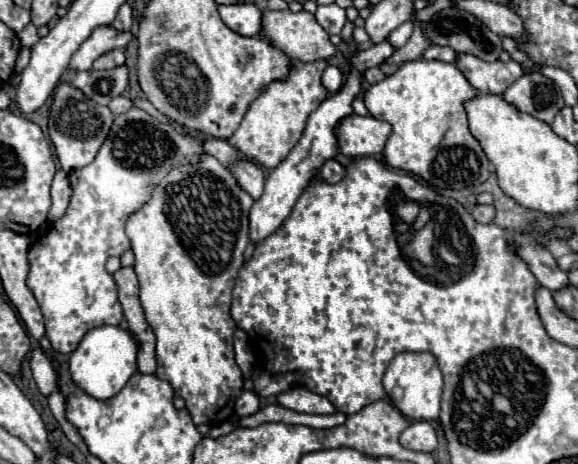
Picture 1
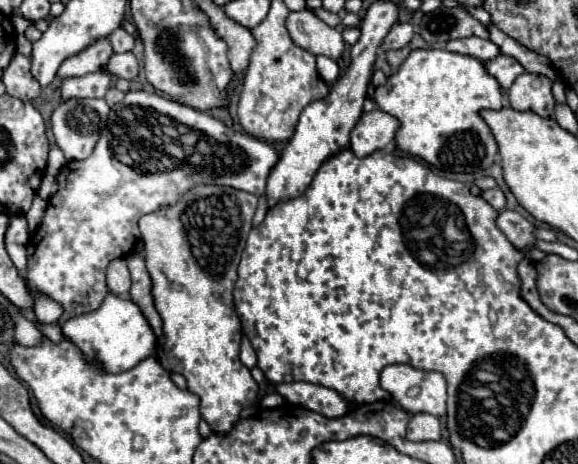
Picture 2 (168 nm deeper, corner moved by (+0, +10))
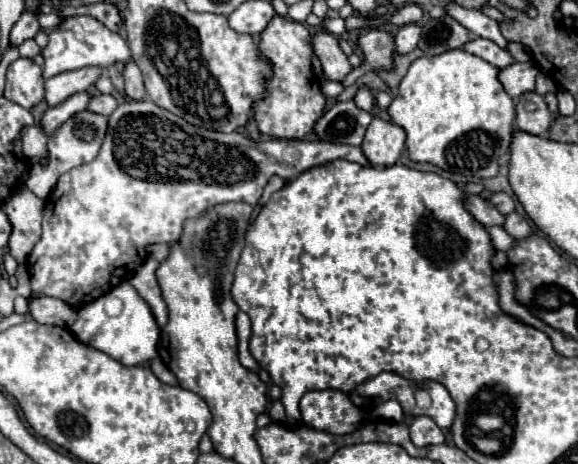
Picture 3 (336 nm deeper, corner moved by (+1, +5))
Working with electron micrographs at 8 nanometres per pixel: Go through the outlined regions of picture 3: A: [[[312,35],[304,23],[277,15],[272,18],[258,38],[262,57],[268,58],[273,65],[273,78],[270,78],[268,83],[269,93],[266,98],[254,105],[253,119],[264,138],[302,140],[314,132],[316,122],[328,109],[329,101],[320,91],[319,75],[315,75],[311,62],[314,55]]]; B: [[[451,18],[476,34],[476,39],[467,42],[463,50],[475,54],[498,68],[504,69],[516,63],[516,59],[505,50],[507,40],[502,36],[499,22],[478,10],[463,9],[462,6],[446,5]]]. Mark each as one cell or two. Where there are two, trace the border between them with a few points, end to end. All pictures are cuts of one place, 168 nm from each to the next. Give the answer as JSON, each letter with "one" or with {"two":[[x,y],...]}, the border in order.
{"A":"one","B":{"two":[[477,37],[490,39],[504,48]]}}

